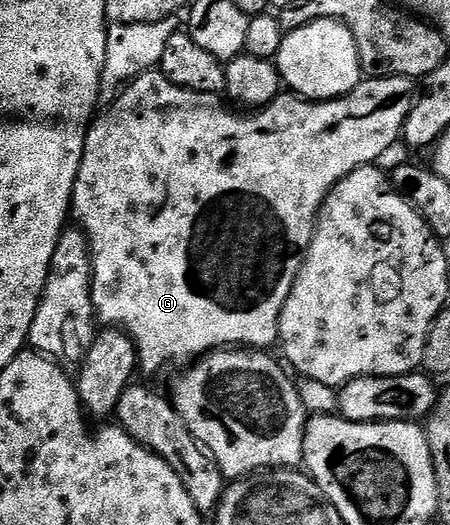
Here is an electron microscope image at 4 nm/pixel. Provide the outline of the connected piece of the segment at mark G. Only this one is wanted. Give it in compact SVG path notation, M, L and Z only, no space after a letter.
M153 70L143 72L137 80L132 80L128 83L124 91L117 96L116 101L107 105L107 107L93 119L92 126L88 130L84 153L82 154L82 166L78 166L78 178L74 182L70 216L78 225L80 231L84 233L84 237L87 238L88 250L92 254L92 310L95 319L99 321L101 325L110 328L120 328L136 343L138 368L141 373L160 372L167 364L180 364L179 366L184 366L209 352L223 350L233 346L251 346L256 350L264 350L269 347L267 344L275 345L277 341L279 341L280 311L283 310L286 298L290 294L290 290L296 281L296 276L300 273L300 267L304 265L304 254L307 252L308 247L312 245L312 235L316 232L316 218L320 215L320 207L324 204L324 199L330 194L330 190L339 180L346 178L346 174L350 174L356 168L375 165L377 163L376 159L378 159L379 156L386 155L387 152L391 150L392 143L394 143L395 140L399 141L401 139L404 131L404 123L414 103L414 88L412 92L412 84L413 81L407 76L364 78L361 79L359 86L357 86L354 91L340 96L337 100L309 102L295 94L281 94L277 96L271 104L267 104L265 108L253 111L251 114L240 114L244 116L235 116L235 114L231 112L233 109L229 107L219 95L195 92L194 90L186 90L182 86L174 86L174 82L170 82L170 78L166 78L159 70Z

